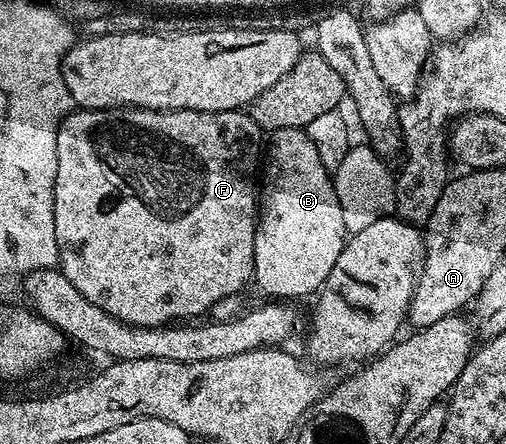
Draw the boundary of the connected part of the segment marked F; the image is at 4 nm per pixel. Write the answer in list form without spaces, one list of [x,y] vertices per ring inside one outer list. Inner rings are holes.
[[[79,108],[68,112],[57,132],[57,178],[53,194],[53,230],[59,247],[58,267],[93,302],[126,324],[158,328],[180,318],[199,318],[210,313],[221,298],[239,294],[255,275],[255,226],[257,223],[257,173],[261,168],[261,146],[265,136],[246,111],[202,112],[173,110],[158,112],[144,108]]]

